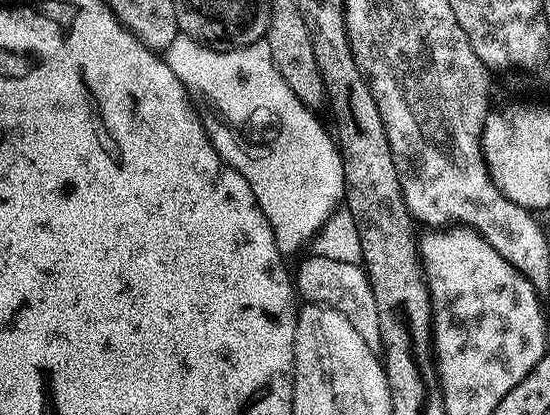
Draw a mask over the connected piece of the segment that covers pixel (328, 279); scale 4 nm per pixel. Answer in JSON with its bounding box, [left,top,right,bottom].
[294,255,379,346]

